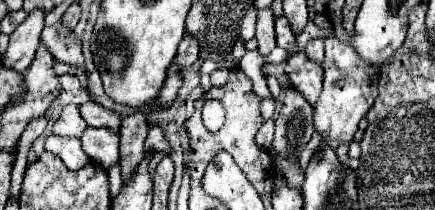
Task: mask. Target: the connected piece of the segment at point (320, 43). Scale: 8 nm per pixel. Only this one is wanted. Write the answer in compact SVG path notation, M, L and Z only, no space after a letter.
M314 38L306 44L306 56L314 62L322 62L324 60L324 40L322 38Z

